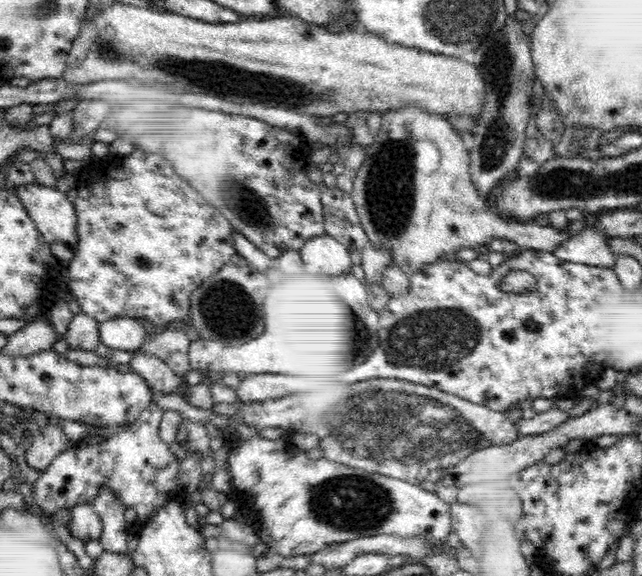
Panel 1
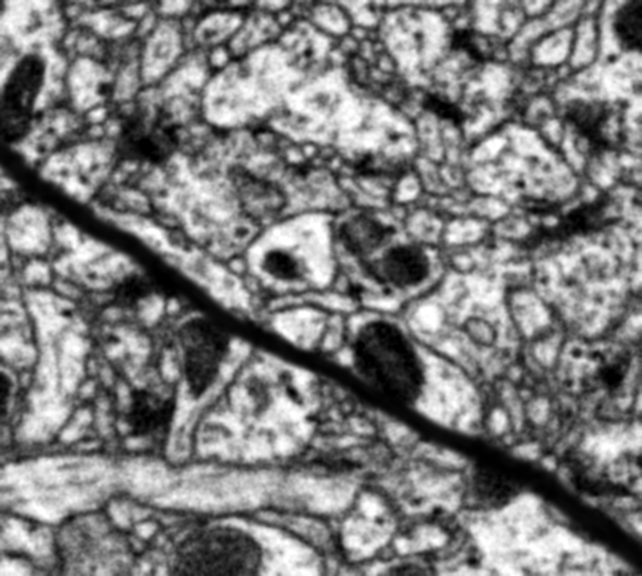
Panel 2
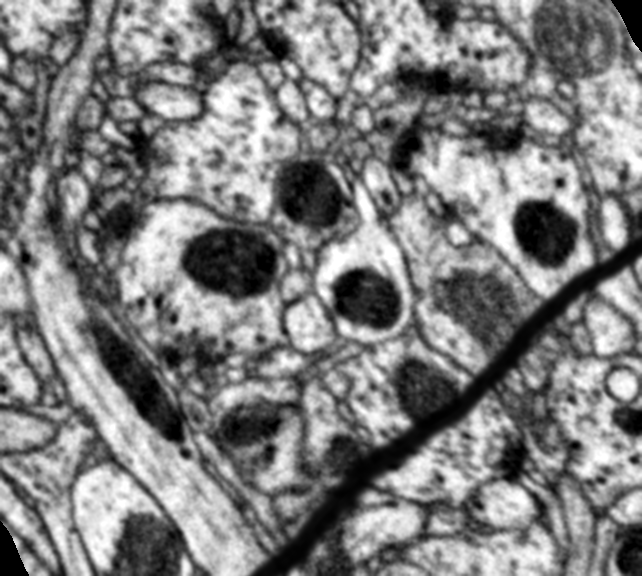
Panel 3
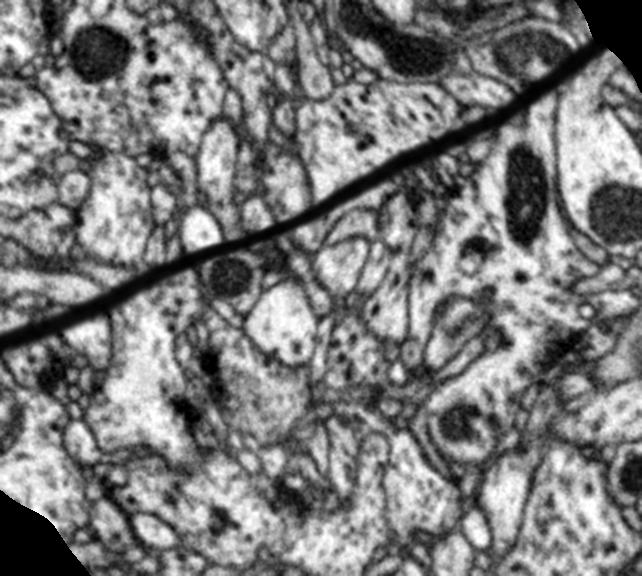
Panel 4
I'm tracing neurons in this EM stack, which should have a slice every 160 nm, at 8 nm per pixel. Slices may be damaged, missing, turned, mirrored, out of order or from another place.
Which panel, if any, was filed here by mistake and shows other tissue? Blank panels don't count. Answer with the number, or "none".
none

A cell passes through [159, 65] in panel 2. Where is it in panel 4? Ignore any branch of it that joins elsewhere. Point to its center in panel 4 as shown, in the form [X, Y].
[180, 567]

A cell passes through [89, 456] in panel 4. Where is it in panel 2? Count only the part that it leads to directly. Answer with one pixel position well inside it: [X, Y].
[329, 18]

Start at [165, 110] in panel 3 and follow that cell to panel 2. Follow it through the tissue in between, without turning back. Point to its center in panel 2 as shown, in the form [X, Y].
[531, 317]

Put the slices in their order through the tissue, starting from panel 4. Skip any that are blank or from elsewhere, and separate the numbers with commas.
4, 2, 3, 1

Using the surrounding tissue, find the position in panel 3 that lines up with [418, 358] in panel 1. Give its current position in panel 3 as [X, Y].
[427, 361]

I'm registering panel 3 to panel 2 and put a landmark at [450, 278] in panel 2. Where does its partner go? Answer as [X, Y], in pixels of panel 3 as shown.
[274, 159]

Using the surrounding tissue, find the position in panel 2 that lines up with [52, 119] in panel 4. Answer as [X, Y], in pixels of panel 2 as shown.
[624, 177]

